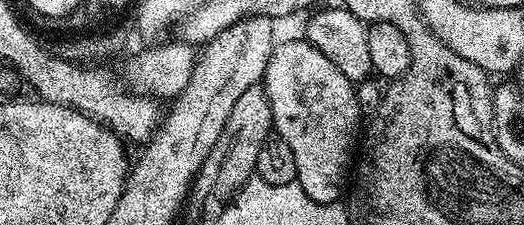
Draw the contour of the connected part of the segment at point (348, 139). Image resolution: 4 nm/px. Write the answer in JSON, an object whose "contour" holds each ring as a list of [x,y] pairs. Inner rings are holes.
{"contour":[[[306,40],[280,41],[271,52],[271,59],[263,73],[261,84],[266,88],[273,108],[274,133],[281,140],[285,140],[285,144],[289,144],[289,149],[293,151],[293,160],[297,160],[299,187],[303,189],[305,196],[321,204],[338,203],[344,197],[345,187],[353,170],[351,145],[355,142],[355,129],[359,126],[359,118],[361,119],[355,86],[348,78],[341,76],[341,68],[337,68],[333,60],[321,56],[316,46]]]}

